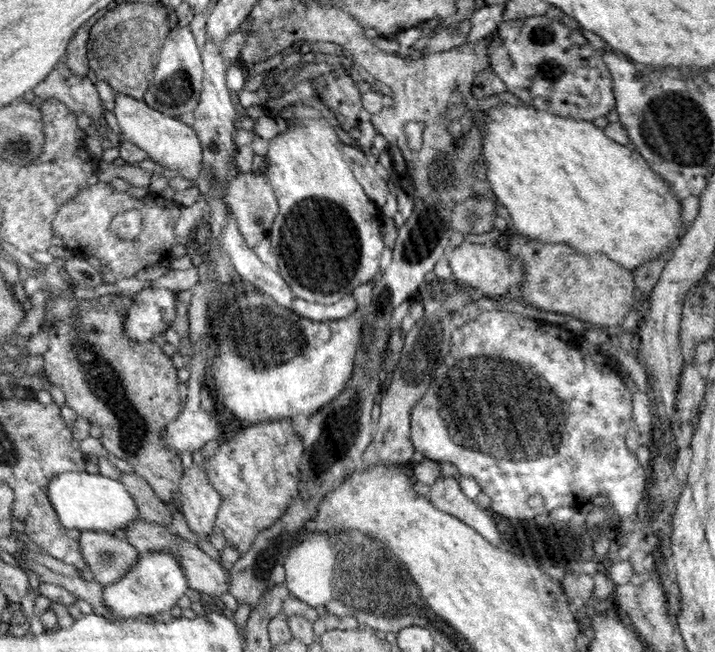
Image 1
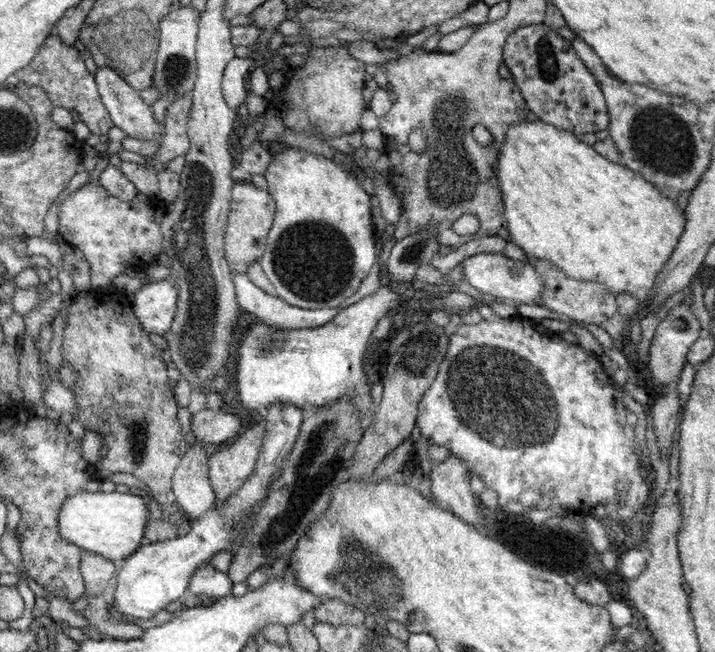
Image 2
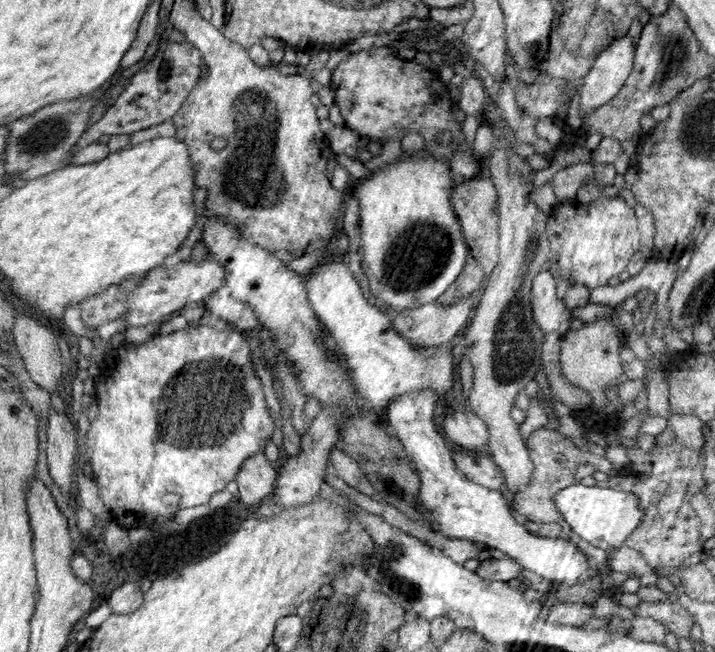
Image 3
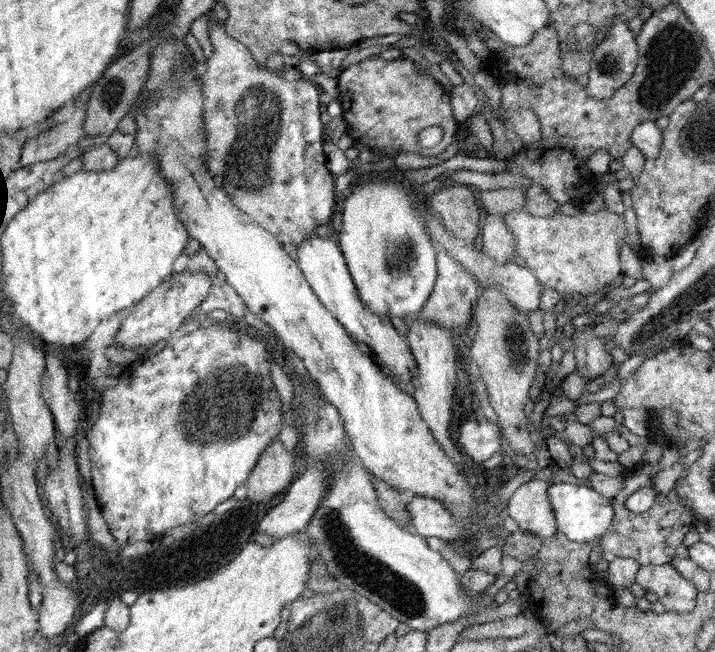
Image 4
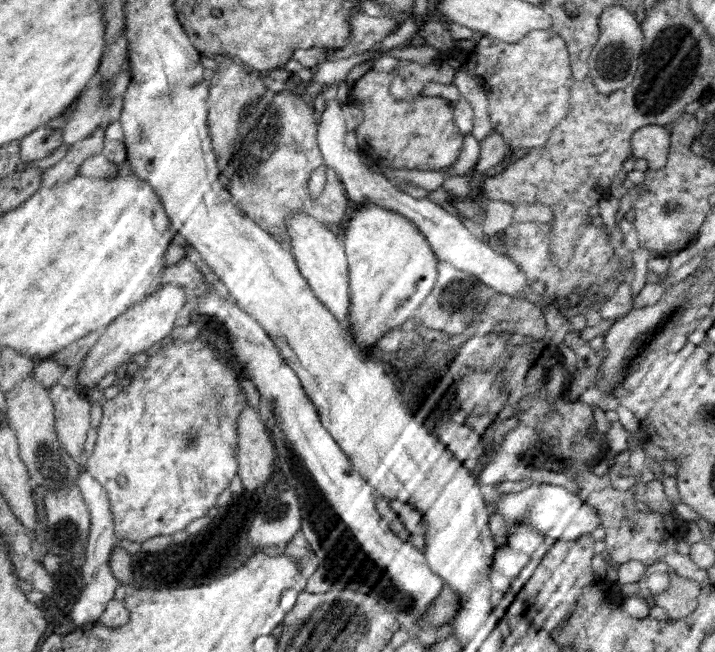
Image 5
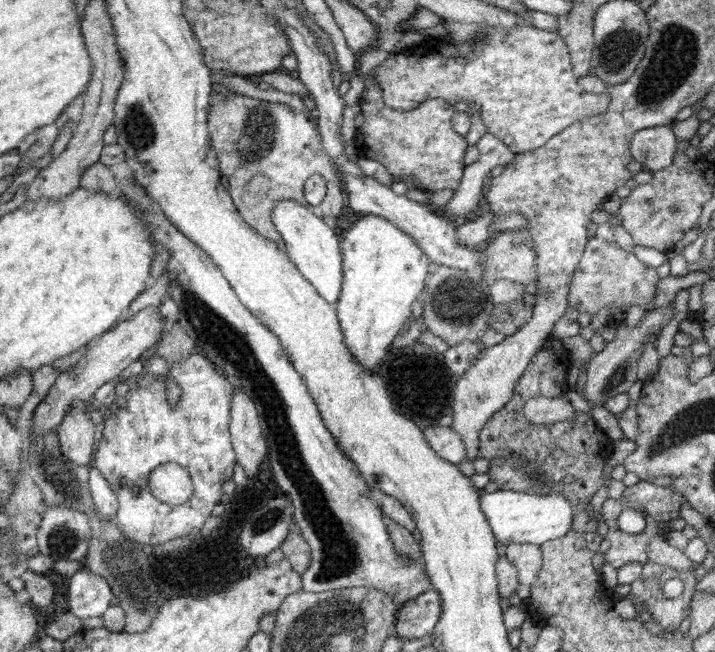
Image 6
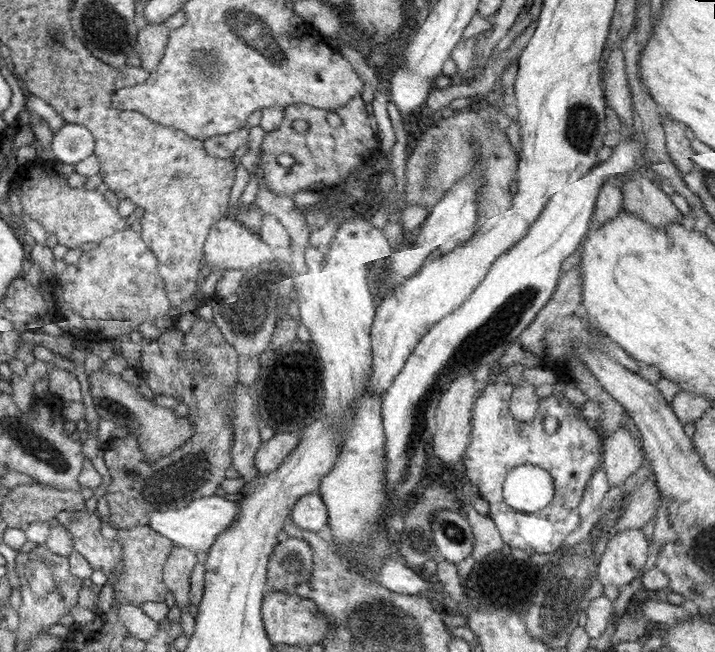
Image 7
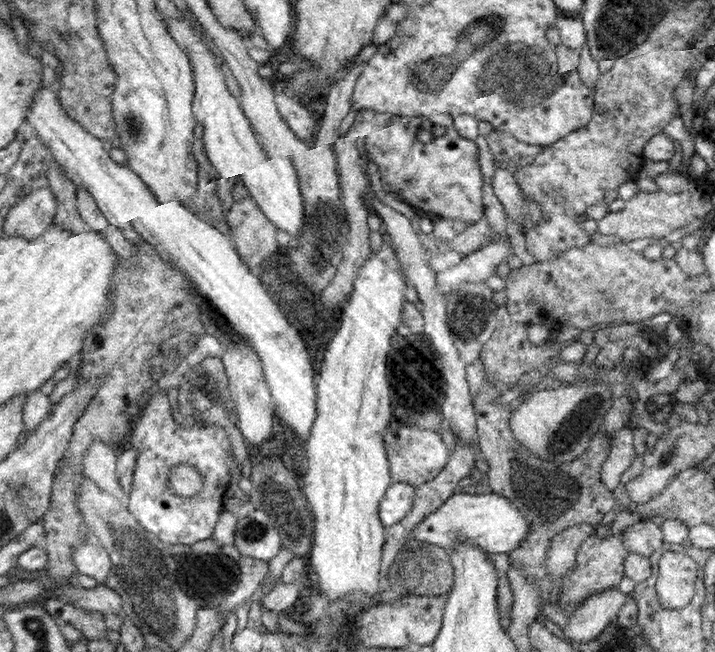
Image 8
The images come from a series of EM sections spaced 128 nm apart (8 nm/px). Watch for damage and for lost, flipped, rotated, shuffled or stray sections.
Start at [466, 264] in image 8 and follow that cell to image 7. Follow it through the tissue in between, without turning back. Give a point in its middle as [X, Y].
[228, 245]

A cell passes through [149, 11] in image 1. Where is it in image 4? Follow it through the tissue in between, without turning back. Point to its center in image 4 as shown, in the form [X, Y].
[582, 27]

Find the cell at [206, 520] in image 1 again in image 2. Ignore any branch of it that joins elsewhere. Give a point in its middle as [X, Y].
[190, 489]

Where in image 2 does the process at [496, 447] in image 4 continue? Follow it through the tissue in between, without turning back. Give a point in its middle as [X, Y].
[210, 428]

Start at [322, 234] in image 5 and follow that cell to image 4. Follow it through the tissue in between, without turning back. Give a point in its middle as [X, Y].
[327, 270]

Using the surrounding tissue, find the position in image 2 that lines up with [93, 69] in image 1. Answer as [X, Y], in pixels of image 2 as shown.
[86, 54]

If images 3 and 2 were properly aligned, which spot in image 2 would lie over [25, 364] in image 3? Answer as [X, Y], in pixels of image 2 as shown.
[681, 371]

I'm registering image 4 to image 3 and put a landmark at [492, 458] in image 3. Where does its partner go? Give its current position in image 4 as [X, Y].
[508, 461]

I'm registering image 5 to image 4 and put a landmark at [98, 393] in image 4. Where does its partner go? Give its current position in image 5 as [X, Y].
[95, 392]

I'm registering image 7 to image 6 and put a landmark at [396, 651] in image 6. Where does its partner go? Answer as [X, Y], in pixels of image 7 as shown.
[302, 651]

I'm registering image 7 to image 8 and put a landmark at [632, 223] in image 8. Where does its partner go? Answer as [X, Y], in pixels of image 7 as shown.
[103, 223]

